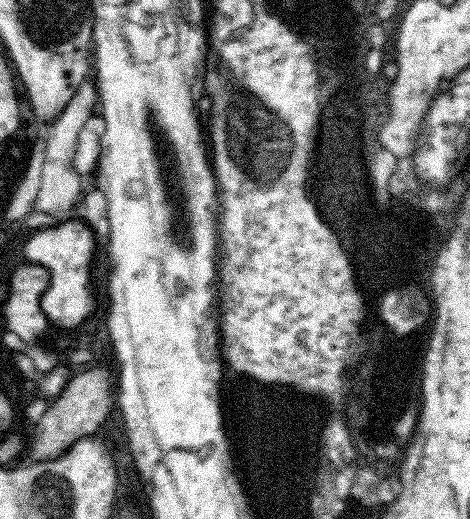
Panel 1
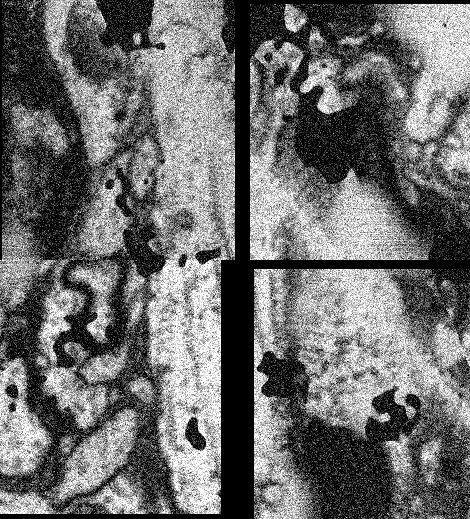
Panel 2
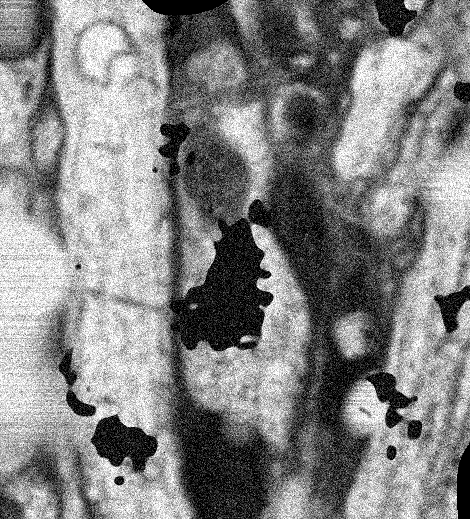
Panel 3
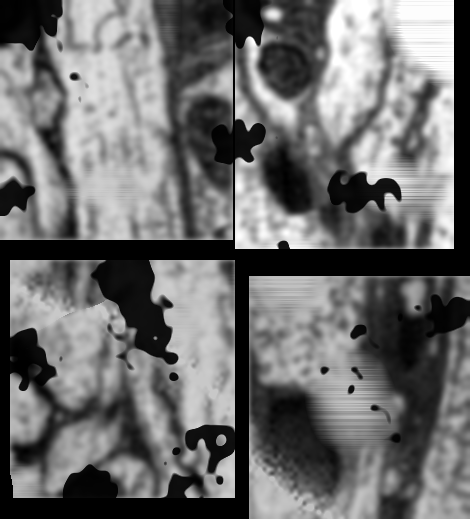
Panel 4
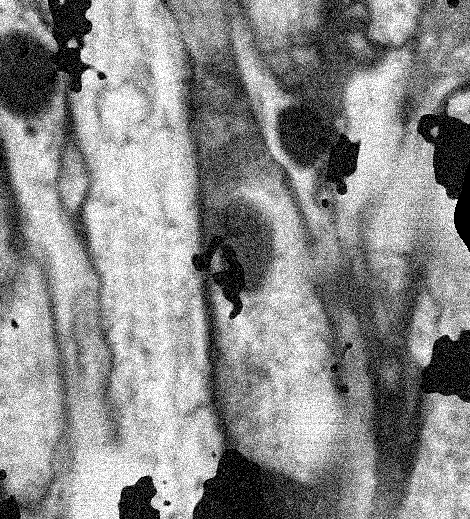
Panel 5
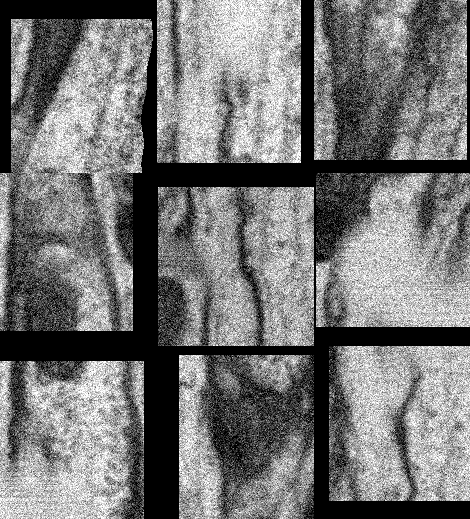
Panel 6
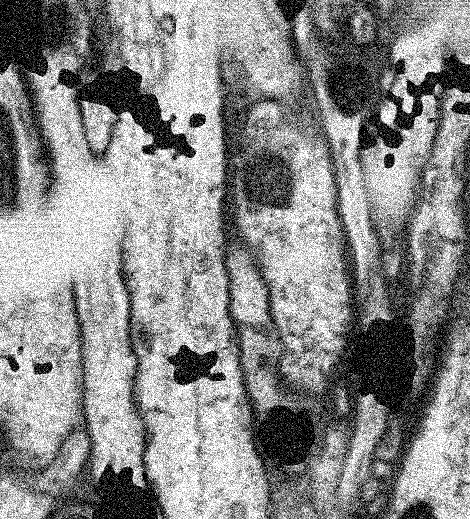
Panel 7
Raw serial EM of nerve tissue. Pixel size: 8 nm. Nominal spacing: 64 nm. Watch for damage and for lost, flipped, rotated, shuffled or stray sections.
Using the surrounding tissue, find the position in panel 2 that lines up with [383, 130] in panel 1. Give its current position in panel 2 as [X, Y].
[409, 116]

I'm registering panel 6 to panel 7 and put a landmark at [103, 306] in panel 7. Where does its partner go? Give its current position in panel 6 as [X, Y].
[202, 50]

